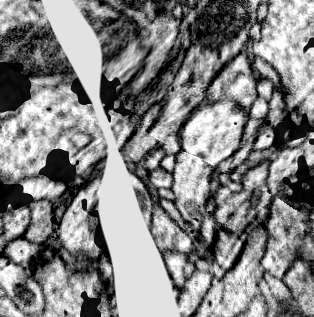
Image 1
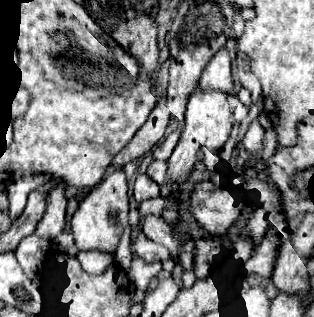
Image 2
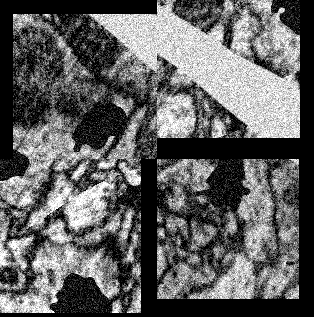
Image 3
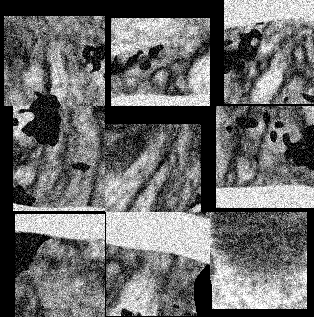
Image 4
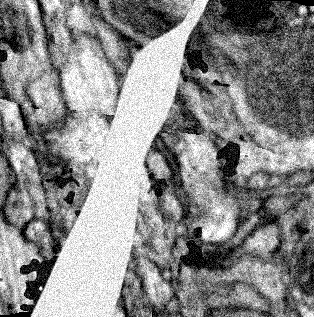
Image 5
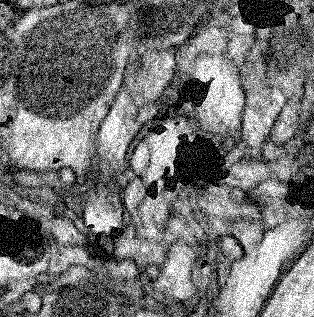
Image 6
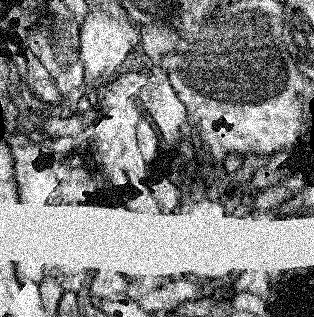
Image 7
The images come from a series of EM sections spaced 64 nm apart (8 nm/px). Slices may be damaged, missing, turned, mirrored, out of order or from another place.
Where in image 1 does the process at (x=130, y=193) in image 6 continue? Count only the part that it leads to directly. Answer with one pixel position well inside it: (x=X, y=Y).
(x=161, y=179)

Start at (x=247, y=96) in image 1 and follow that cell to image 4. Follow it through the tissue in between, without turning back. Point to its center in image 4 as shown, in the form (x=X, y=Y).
(x=34, y=82)

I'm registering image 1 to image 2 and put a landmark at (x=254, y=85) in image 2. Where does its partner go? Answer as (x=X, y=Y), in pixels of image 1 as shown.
(x=273, y=83)

